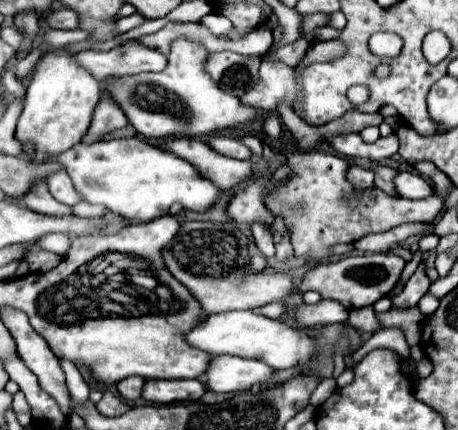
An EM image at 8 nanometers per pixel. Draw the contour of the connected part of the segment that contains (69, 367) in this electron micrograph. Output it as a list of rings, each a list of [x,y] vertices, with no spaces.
[[[59,359],[59,365],[61,365],[61,369],[63,369],[65,377],[67,377],[67,389],[69,389],[69,393],[71,393],[79,403],[87,401],[91,387],[89,387],[89,383],[83,379],[81,371],[77,369],[77,365],[71,363],[71,361],[65,361],[65,359]]]

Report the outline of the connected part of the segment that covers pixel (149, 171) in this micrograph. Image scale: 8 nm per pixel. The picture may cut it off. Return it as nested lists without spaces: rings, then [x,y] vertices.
[[[137,137],[97,141],[93,145],[77,143],[73,149],[61,153],[61,157],[51,157],[51,161],[61,161],[61,165],[65,165],[83,201],[103,205],[107,213],[123,219],[149,223],[167,215],[173,203],[181,203],[189,211],[203,213],[221,197],[221,189],[217,189],[213,181],[201,177],[199,169],[189,161]]]

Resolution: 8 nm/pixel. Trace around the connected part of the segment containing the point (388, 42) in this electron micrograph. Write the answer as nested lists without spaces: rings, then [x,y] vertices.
[[[383,31],[371,35],[369,39],[369,51],[379,57],[397,57],[401,53],[401,47],[403,47],[403,39],[395,33]]]

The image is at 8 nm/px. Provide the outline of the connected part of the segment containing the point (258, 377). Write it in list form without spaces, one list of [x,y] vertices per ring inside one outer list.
[[[219,355],[213,357],[201,381],[205,381],[209,389],[217,393],[235,393],[235,391],[247,391],[255,383],[265,383],[269,377],[273,377],[273,373],[275,369],[271,365],[265,365],[263,361]]]

